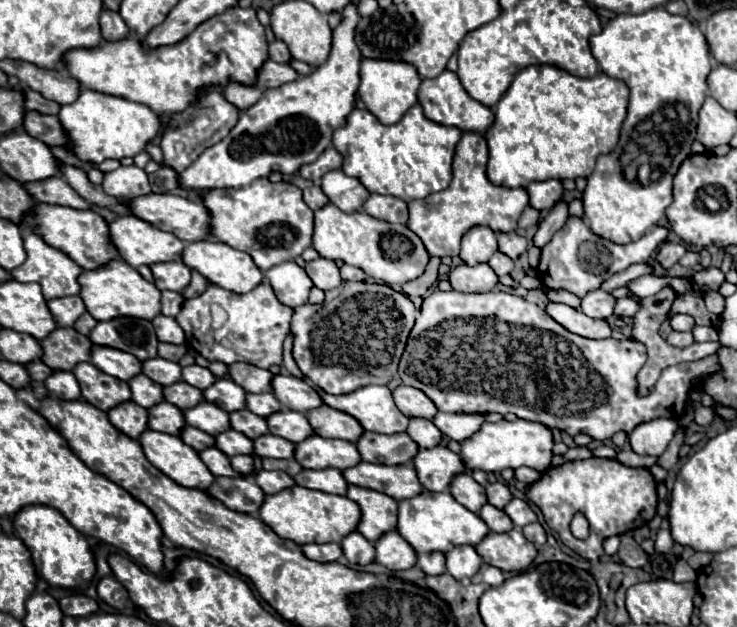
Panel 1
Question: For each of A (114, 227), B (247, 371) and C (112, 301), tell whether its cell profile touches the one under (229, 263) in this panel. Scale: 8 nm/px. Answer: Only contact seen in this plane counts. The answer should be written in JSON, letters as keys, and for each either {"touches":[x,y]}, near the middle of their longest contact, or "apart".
{"A":{"touches":[182,251]},"B":"apart","C":"apart"}

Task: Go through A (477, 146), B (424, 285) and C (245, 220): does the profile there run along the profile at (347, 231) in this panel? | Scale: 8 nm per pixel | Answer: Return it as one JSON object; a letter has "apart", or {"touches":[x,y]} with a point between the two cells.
{"A":{"touches":[419,238]},"B":{"touches":[420,274]},"C":{"touches":[313,228]}}

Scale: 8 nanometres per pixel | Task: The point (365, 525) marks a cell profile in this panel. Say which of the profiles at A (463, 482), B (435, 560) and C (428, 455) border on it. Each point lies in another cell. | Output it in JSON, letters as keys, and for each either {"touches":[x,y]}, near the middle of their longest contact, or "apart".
{"A":"apart","B":"apart","C":"apart"}

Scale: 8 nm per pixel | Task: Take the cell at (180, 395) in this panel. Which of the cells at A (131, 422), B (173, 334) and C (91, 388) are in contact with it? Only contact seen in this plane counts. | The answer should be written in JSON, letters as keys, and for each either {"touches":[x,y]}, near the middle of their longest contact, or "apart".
{"A":"apart","B":"apart","C":"apart"}

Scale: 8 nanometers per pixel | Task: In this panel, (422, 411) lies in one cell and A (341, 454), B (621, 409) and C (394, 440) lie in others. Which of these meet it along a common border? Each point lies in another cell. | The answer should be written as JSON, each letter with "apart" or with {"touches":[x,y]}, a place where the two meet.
{"A":"apart","B":{"touches":[423,394]},"C":"apart"}

